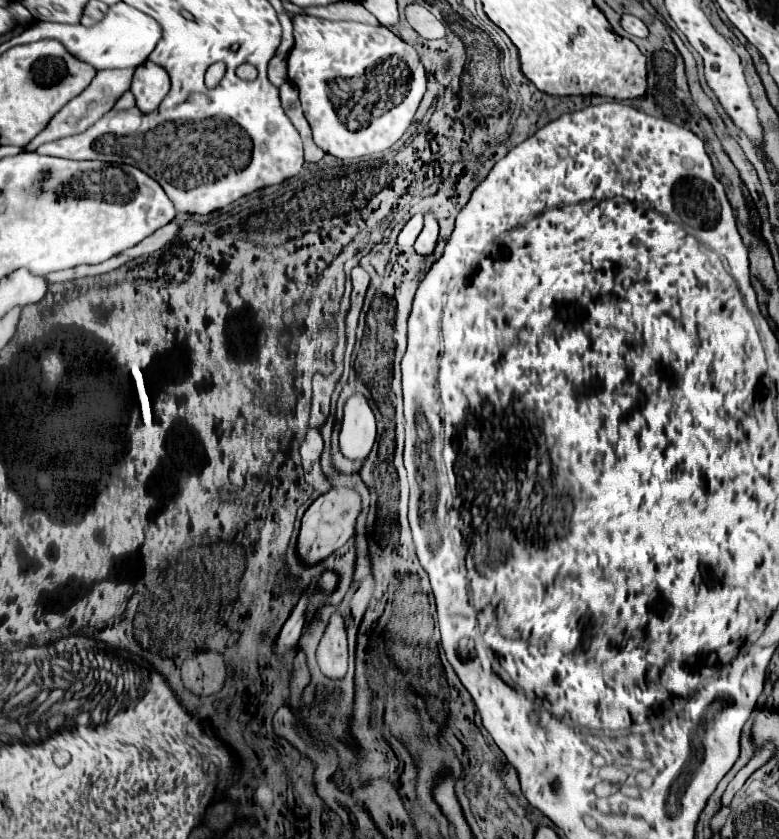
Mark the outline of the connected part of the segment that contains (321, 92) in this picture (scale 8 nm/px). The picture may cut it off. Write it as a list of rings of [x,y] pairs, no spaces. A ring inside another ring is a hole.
[[[297,15],[293,21],[295,45],[289,51],[289,81],[297,85],[305,119],[311,125],[315,143],[339,159],[355,159],[389,149],[411,125],[411,119],[425,95],[425,69],[417,51],[401,41],[387,27],[365,25],[357,21],[327,21],[309,15]],[[379,97],[379,113],[359,113]]]

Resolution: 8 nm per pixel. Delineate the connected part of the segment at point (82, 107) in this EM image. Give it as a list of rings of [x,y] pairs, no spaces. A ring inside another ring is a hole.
[[[117,69],[99,71],[99,73],[93,77],[93,81],[91,81],[77,97],[73,97],[73,99],[49,121],[49,125],[37,135],[37,139],[31,139],[31,141],[25,145],[25,151],[35,151],[35,149],[37,149],[39,145],[43,145],[43,143],[49,143],[49,141],[55,141],[55,139],[73,135],[73,133],[83,133],[87,127],[91,127],[95,121],[99,121],[107,111],[111,111],[111,107],[115,105],[115,101],[129,89],[131,77],[133,77],[133,71],[117,71]]]

